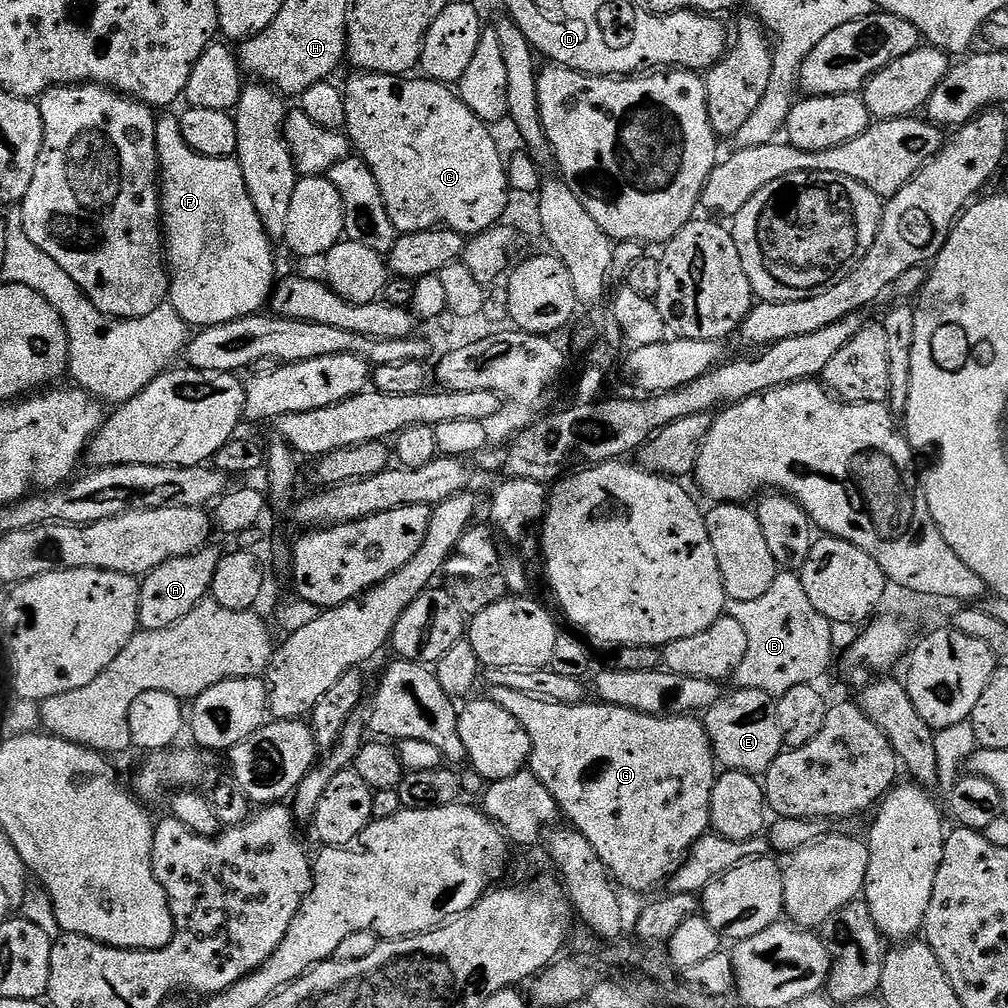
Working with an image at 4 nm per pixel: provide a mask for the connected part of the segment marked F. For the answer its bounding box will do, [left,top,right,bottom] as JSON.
[156,115,277,329]

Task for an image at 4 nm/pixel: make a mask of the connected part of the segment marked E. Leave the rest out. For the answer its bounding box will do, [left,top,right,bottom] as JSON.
[703,690,786,777]

